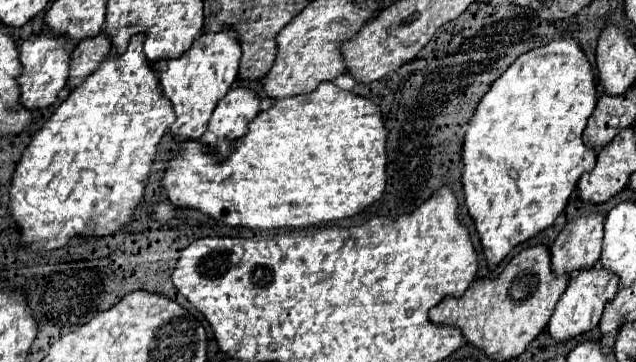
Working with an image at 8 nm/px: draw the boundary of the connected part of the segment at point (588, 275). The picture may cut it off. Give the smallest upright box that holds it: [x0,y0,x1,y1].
[549,265,619,343]

